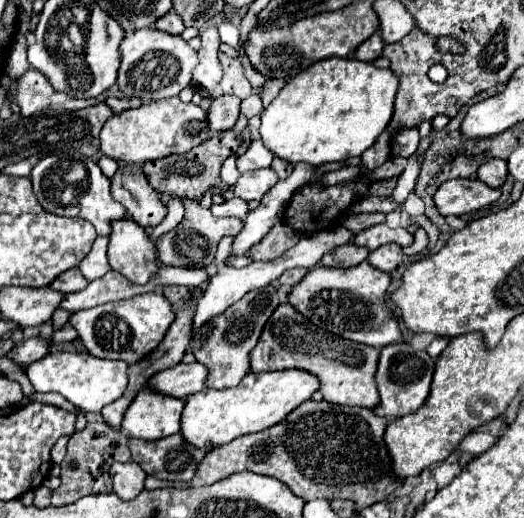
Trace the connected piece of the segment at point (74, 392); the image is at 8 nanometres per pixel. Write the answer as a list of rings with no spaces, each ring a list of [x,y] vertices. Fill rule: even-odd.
[[[50,353],[40,361],[34,361],[32,365],[26,367],[26,375],[32,383],[32,387],[38,393],[60,393],[62,397],[66,397],[74,407],[82,409],[84,413],[100,413],[108,403],[116,401],[126,385],[128,385],[128,365],[124,361],[108,361],[108,359],[96,359],[90,353]]]

